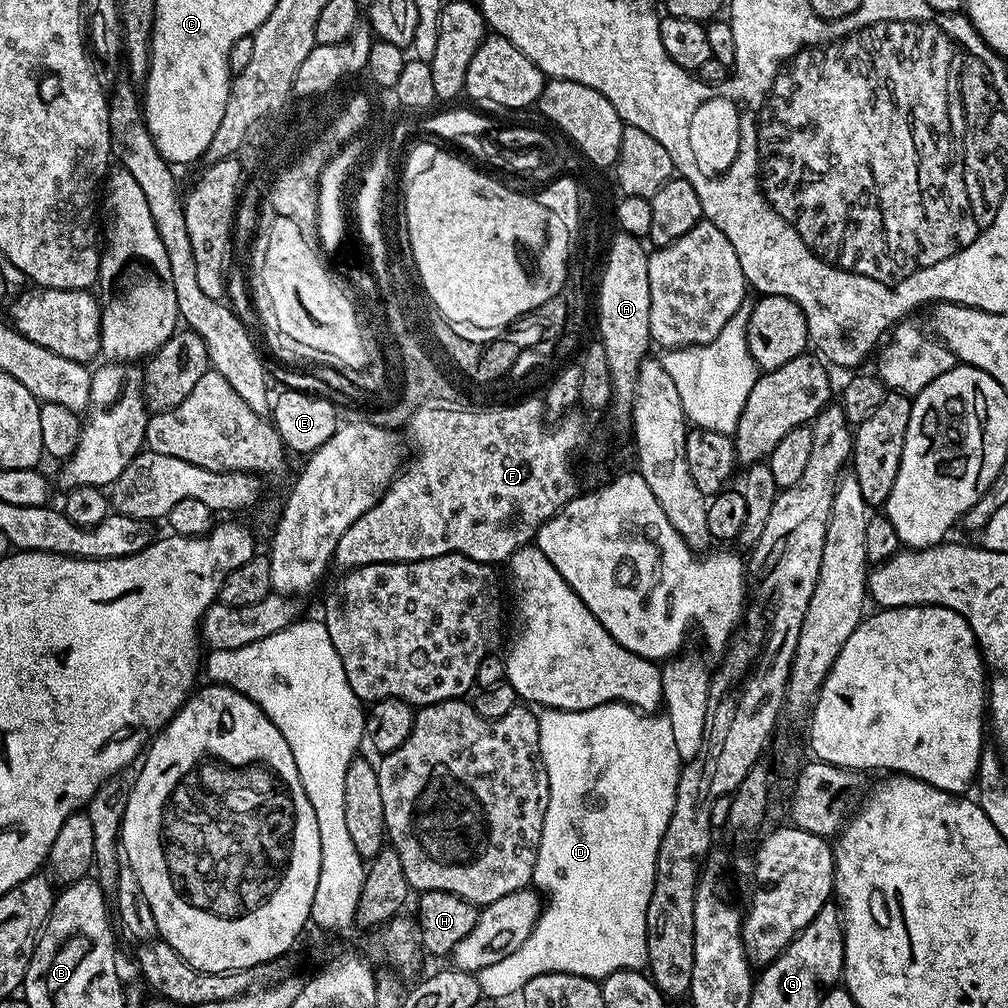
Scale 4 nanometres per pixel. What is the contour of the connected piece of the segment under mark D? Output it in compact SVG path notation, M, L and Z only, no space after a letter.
M619 702L594 706L590 710L578 710L577 712L545 708L538 716L538 738L540 739L542 762L548 775L550 798L546 806L546 818L542 822L542 838L536 855L532 884L541 893L548 892L548 900L546 896L546 903L543 905L530 938L526 938L526 942L522 942L522 946L518 946L518 950L514 950L514 954L506 954L506 958L502 958L502 962L494 962L494 966L486 966L481 972L475 973L476 980L480 983L481 993L487 999L489 996L492 1000L500 1000L503 996L512 996L515 992L516 995L523 993L526 982L530 982L530 978L538 978L542 974L565 972L575 976L589 976L591 980L600 982L612 972L640 970L648 963L646 910L650 906L650 894L654 890L658 846L662 842L662 834L666 830L666 826L670 822L670 814L674 810L674 798L678 790L678 778L682 767L678 749L674 746L673 729L670 727L670 722L664 714L645 714L638 708L632 708L629 704Z

